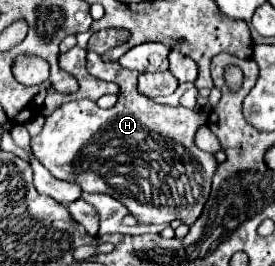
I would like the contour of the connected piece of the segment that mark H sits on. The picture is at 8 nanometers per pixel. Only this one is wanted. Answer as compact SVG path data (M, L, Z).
M93 51L87 53L87 69L97 79L121 85L121 93L115 107L99 109L93 101L65 103L45 119L41 133L31 137L29 145L33 149L33 155L43 163L43 167L49 169L53 177L79 183L83 191L107 193L119 199L131 211L131 215L139 219L139 223L171 223L179 219L181 223L191 227L199 219L205 201L209 199L211 179L219 165L215 155L199 151L199 147L195 145L195 133L201 125L207 123L207 113L203 109L185 109L155 103L153 99L137 91L137 71L125 69L117 61L105 63Z

